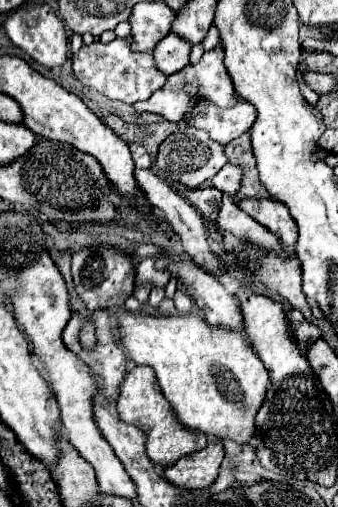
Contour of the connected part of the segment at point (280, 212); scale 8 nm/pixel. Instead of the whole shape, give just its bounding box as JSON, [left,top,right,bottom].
[235,198,297,248]

